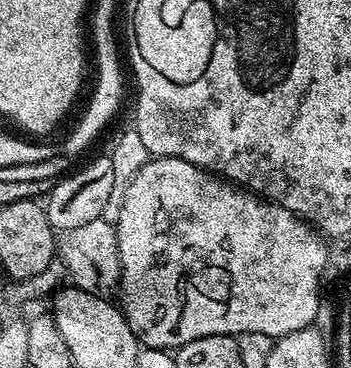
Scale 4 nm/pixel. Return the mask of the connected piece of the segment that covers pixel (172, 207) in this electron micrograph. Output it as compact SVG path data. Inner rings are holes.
M150 157L139 172L129 181L123 196L123 204L119 212L117 243L119 244L119 260L121 261L121 280L119 283L119 309L129 322L138 343L142 347L150 346L156 350L172 351L174 348L187 344L191 340L199 340L212 334L270 334L270 339L279 338L279 331L303 328L304 322L313 318L313 286L317 286L321 270L321 258L325 258L325 250L321 250L321 242L301 226L301 222L289 218L285 209L268 200L254 196L250 191L228 181L218 175L201 169L195 164L187 164L187 160L178 158Z

